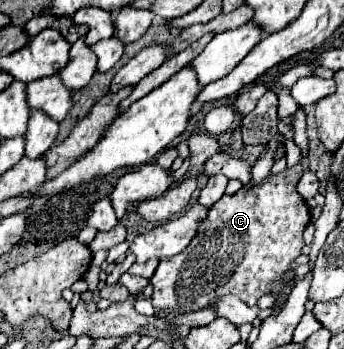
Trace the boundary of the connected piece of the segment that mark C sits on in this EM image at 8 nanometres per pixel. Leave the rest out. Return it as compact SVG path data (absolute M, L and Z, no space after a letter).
M299 107L293 113L293 141L295 145L301 149L301 161L293 167L285 167L281 173L271 173L263 183L259 185L247 185L245 189L239 189L235 195L223 195L223 199L219 199L211 209L207 219L201 223L195 239L191 239L189 247L185 251L181 251L179 255L171 257L171 259L163 259L155 271L155 275L151 277L151 285L155 289L151 301L155 311L167 309L173 313L191 313L191 311L199 311L203 307L207 307L207 303L219 295L237 295L243 303L247 305L255 305L257 299L261 295L273 293L277 297L275 305L273 305L273 315L277 315L287 297L283 293L285 285L293 285L293 279L283 281L283 275L287 271L291 271L293 261L301 255L301 247L303 243L303 231L311 219L309 207L305 205L303 197L297 193L297 181L301 179L303 173L303 159L307 155L307 133L305 133L305 111Z

